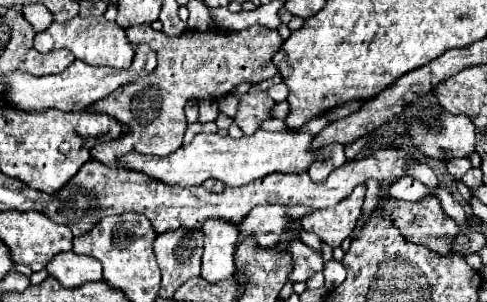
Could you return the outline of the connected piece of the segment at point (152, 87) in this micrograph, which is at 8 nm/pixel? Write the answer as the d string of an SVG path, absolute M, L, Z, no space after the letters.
M134 25L126 29L126 37L134 49L140 45L154 49L158 65L150 75L146 75L146 79L122 85L106 99L90 105L92 111L106 113L124 127L118 139L96 143L96 147L90 149L90 157L110 169L124 169L120 157L128 153L158 157L174 153L182 145L182 137L188 127L184 117L186 101L218 101L234 93L234 89L242 83L256 85L272 79L278 73L278 69L272 65L272 55L280 49L282 37L278 29L262 25L252 25L242 31L188 29L180 37L166 37L162 31L154 31L150 25Z

